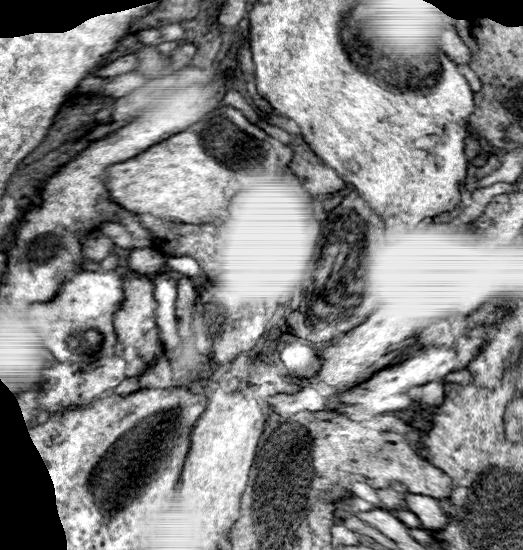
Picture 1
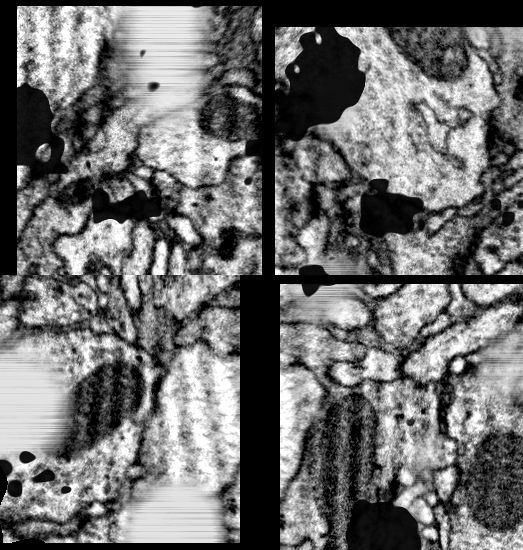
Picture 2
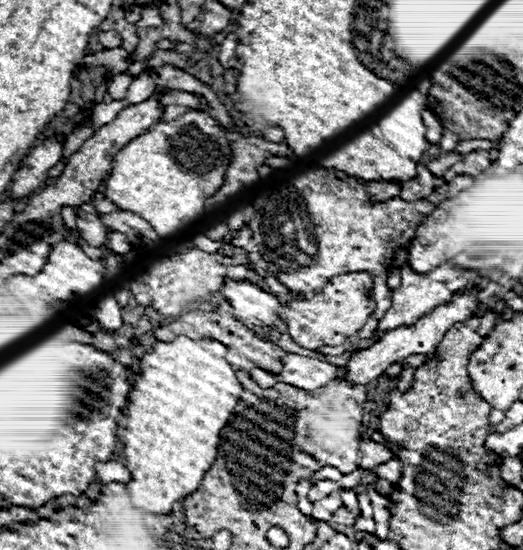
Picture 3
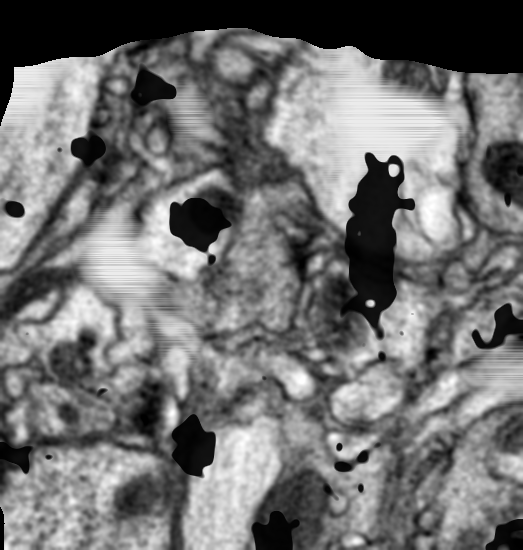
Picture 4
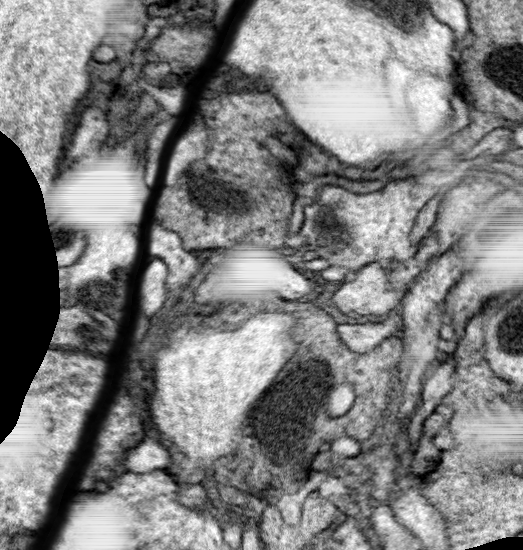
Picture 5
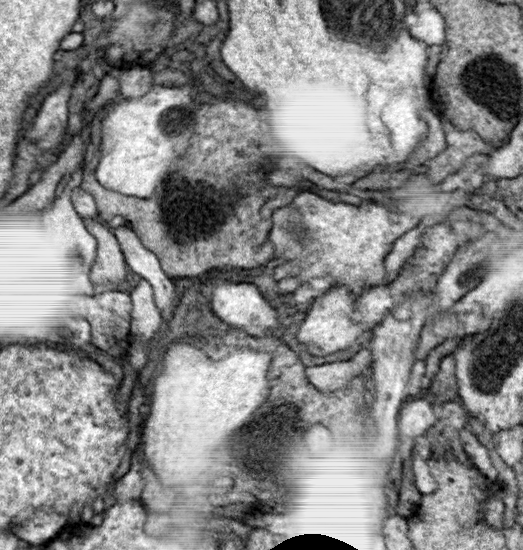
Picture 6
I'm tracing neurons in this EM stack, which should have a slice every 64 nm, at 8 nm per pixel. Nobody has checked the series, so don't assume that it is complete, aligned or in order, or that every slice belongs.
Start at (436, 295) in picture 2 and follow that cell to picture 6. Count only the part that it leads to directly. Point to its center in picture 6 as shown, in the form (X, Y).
(329, 325)

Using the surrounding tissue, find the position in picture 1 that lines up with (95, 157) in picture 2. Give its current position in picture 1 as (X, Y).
(51, 208)

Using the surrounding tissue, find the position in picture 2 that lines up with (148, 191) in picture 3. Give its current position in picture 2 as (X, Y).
(174, 152)

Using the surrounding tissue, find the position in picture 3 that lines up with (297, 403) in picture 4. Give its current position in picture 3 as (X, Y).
(249, 320)

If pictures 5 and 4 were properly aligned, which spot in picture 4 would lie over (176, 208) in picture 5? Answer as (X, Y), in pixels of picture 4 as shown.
(190, 299)

